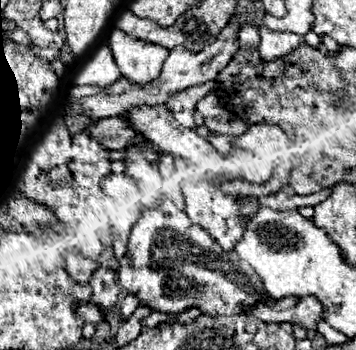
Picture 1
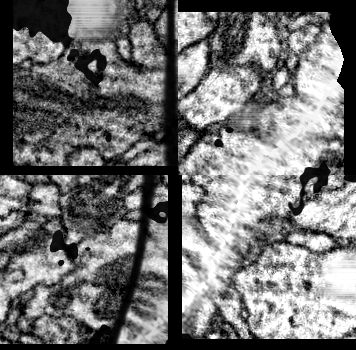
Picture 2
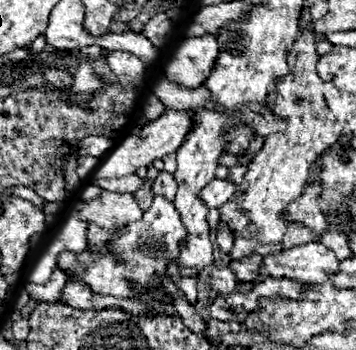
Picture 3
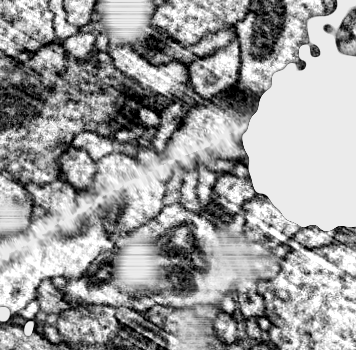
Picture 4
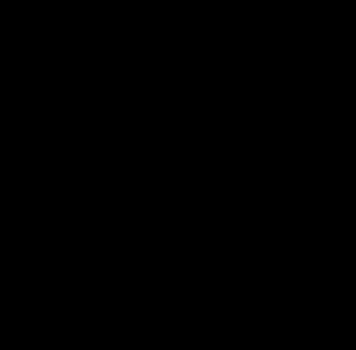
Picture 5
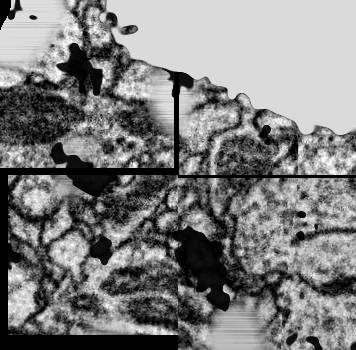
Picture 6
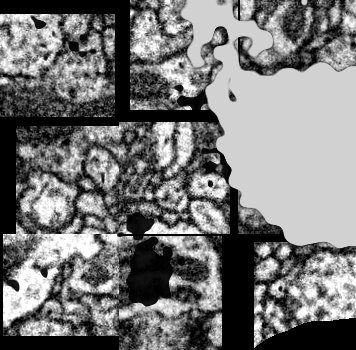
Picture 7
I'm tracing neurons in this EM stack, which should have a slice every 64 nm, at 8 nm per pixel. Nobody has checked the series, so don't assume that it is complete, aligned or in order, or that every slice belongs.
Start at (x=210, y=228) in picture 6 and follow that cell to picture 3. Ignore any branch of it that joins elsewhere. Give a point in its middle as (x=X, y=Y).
(x=215, y=194)

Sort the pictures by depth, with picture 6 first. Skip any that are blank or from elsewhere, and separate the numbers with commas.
6, 7, 2, 4, 1, 3

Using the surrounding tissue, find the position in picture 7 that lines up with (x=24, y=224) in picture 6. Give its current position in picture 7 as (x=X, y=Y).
(x=40, y=231)

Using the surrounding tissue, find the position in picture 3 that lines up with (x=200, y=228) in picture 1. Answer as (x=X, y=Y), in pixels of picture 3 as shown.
(x=124, y=225)

